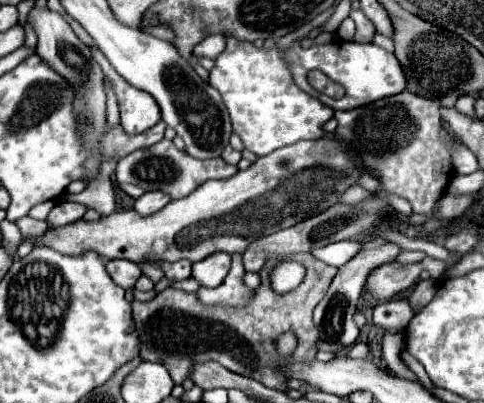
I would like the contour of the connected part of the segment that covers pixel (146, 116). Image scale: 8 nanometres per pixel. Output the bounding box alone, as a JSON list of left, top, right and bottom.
[90,47,160,133]

